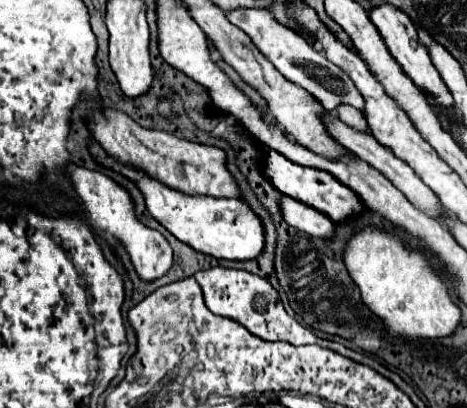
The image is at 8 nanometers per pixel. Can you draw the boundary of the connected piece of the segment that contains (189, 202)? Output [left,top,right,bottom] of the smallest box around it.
[91,141,265,261]

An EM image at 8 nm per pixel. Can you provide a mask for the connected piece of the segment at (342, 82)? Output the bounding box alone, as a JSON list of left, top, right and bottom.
[227,7,363,111]

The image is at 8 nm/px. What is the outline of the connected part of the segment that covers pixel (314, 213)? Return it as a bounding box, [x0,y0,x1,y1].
[281,195,335,239]

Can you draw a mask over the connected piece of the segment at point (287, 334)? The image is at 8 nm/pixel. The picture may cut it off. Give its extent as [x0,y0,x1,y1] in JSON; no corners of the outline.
[195,267,377,369]

